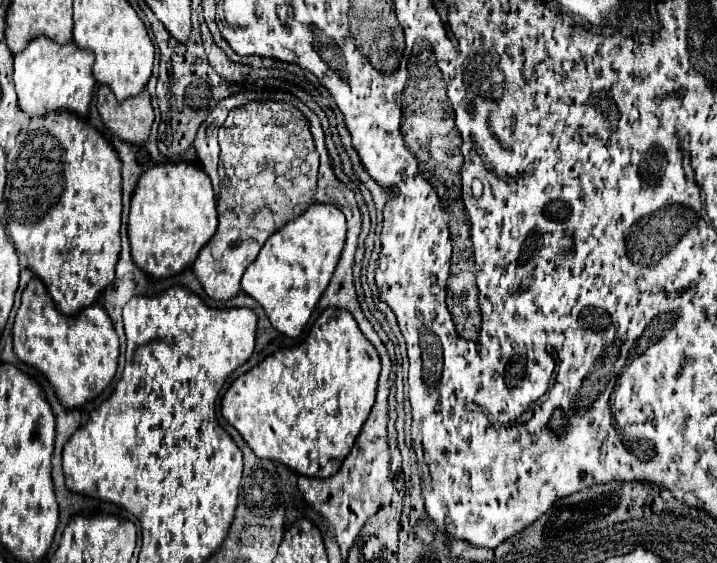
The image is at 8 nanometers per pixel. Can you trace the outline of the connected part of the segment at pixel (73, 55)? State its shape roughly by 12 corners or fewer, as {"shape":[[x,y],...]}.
{"shape":[[34,38],[14,56],[20,110],[86,118],[94,56]]}

